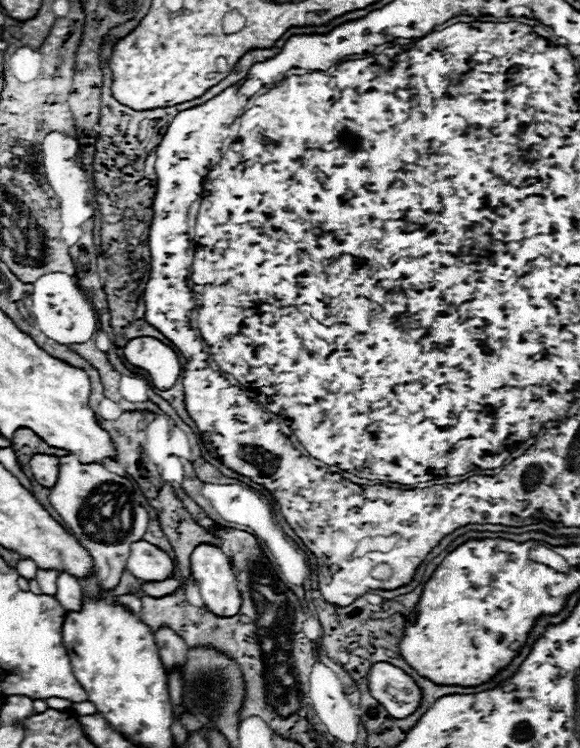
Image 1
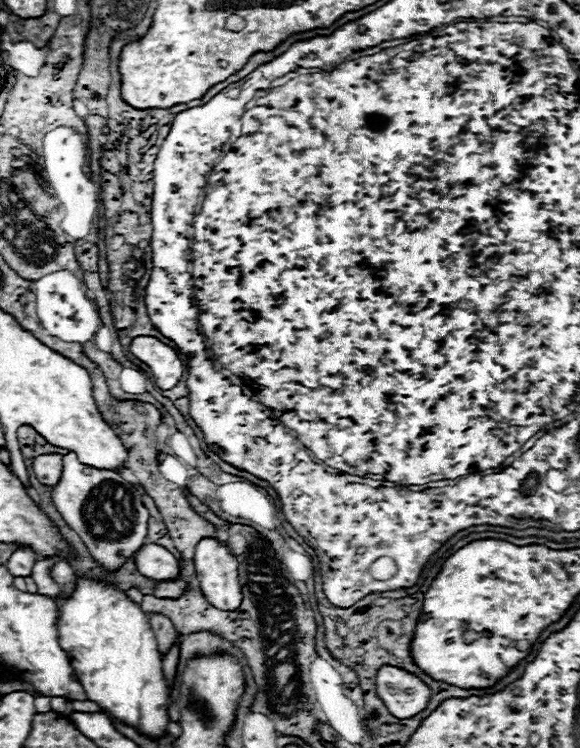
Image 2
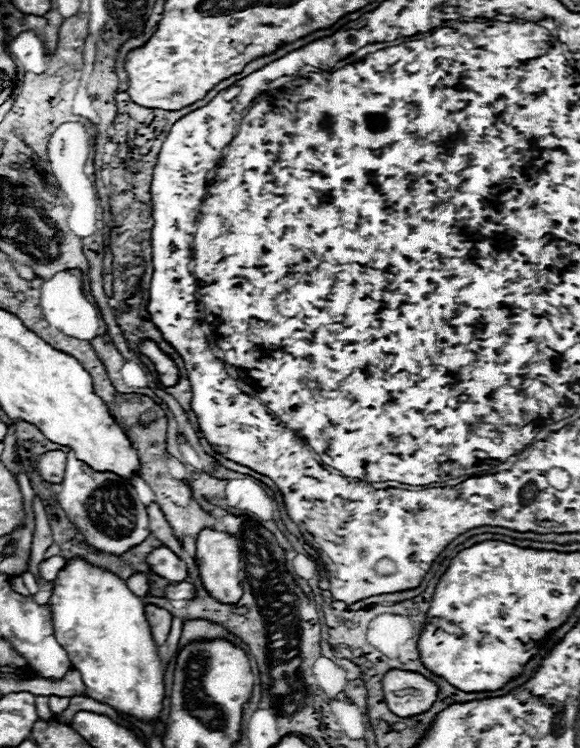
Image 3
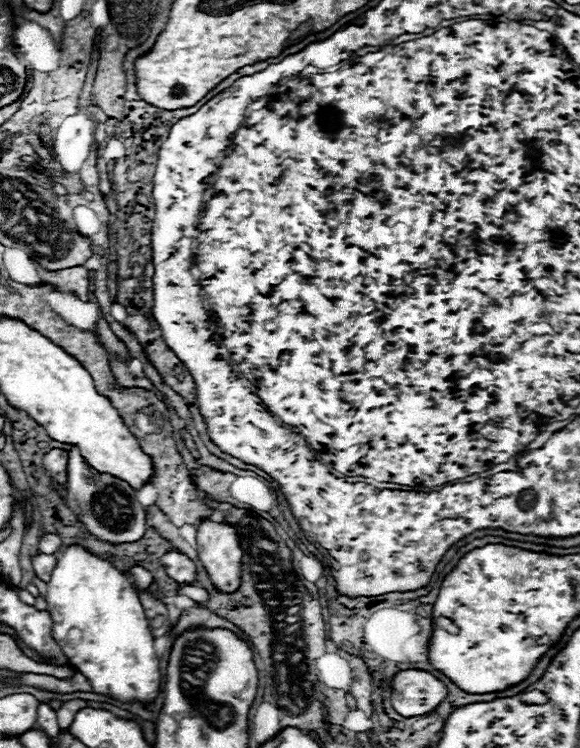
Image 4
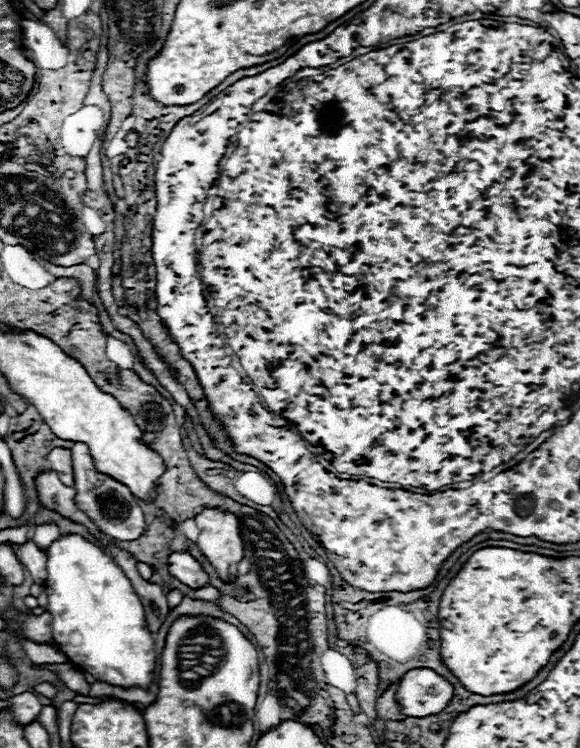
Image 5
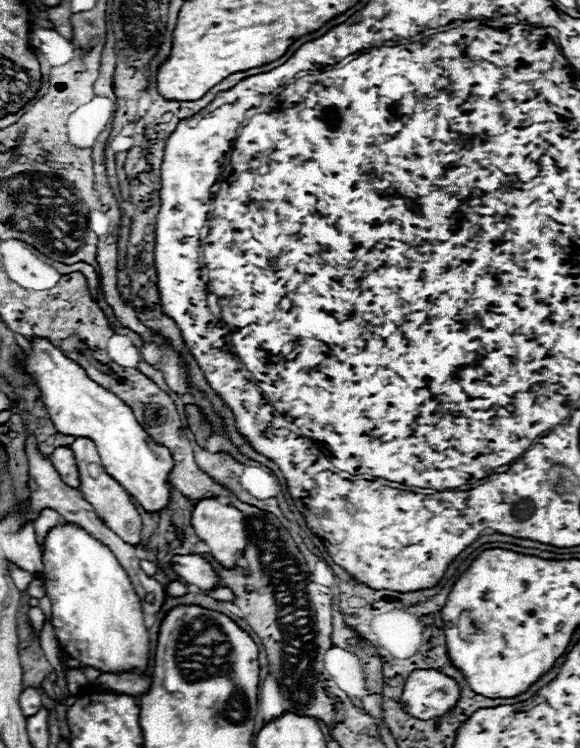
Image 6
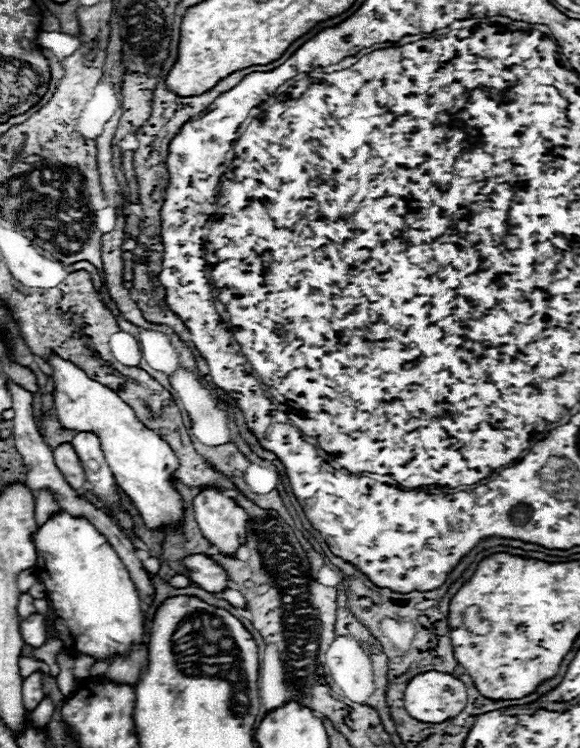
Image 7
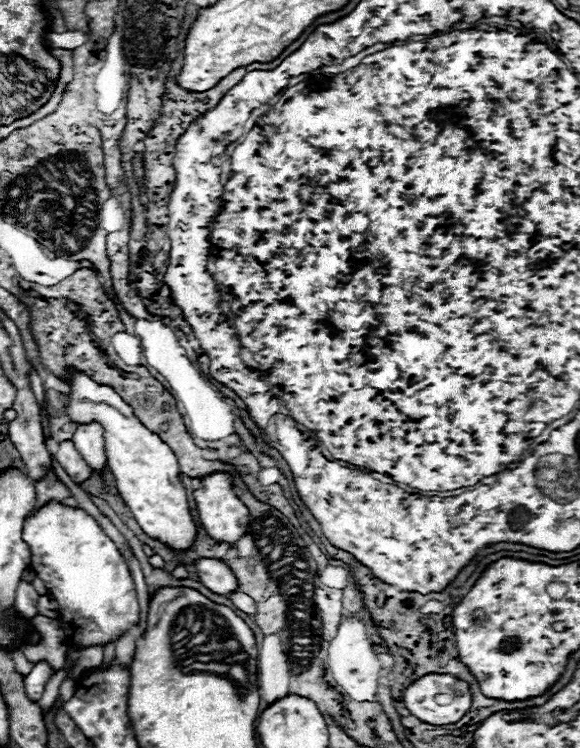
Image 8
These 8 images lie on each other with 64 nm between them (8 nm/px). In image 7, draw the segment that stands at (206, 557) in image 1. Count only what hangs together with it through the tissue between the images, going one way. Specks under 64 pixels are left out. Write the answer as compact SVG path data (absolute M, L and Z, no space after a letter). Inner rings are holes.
M202 488L194 498L194 518L202 536L212 542L222 554L234 554L246 542L248 512L220 488Z

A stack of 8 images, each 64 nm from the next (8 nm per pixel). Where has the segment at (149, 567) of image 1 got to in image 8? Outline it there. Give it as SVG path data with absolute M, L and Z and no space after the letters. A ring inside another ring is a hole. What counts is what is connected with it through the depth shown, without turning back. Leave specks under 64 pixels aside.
M202 558L196 562L196 568L198 568L198 580L208 590L222 594L222 596L238 592L238 580L236 580L234 572L230 570L230 566L224 564L222 560Z

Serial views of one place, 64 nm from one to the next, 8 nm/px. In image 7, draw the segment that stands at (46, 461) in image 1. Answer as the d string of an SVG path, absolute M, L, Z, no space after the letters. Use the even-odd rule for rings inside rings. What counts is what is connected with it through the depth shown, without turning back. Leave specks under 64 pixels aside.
M70 442L60 444L60 446L54 450L54 460L56 460L56 466L60 468L60 472L64 474L66 482L68 482L72 488L82 488L82 486L84 486L84 468L82 468L80 458L78 458L78 454L74 452L74 448L72 448Z

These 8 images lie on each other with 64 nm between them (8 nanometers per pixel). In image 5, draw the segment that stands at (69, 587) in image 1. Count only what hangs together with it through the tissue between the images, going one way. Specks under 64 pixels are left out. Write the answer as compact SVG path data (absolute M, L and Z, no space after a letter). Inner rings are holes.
M32 540L24 544L12 544L12 548L14 548L18 562L24 564L28 572L32 574L34 582L44 582L48 576L46 574L46 552L42 552Z

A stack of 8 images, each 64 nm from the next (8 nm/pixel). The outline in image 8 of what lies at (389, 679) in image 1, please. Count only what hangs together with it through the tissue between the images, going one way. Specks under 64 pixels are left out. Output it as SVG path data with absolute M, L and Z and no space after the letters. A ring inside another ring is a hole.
M428 674L428 676L422 676L420 680L412 682L406 688L404 702L416 718L420 718L428 724L434 724L434 726L442 726L442 724L454 724L462 716L466 716L466 712L472 706L472 694L470 694L470 684L460 680L460 678Z

